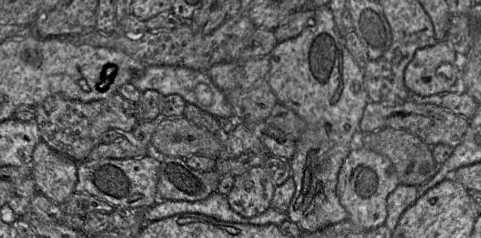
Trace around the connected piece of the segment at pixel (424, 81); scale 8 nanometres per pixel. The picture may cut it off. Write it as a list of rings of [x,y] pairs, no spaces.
[[[444,39],[415,51],[404,71],[404,83],[412,97],[442,95],[459,84],[456,52]]]

